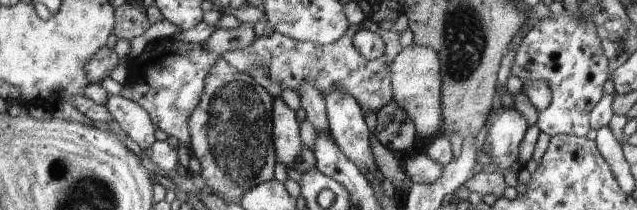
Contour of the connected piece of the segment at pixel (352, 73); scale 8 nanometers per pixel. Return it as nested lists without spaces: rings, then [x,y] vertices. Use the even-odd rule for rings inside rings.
[[[365,18],[360,24],[351,25],[349,31],[337,43],[318,45],[309,41],[291,40],[282,34],[274,33],[270,36],[257,37],[248,48],[226,52],[222,55],[222,58],[232,64],[234,68],[238,68],[238,72],[248,73],[249,69],[256,64],[266,66],[268,78],[272,82],[282,86],[282,89],[290,88],[296,93],[303,83],[308,82],[314,84],[322,95],[334,90],[348,92],[357,98],[362,109],[365,110],[365,114],[368,112],[378,113],[378,110],[384,104],[393,101],[393,64],[403,50],[400,46],[400,40],[398,40],[399,35],[395,29],[391,31],[382,30],[377,22]],[[364,29],[370,30],[370,32],[374,32],[382,38],[385,50],[380,58],[366,60],[354,48],[354,42],[352,42],[354,34]]]

